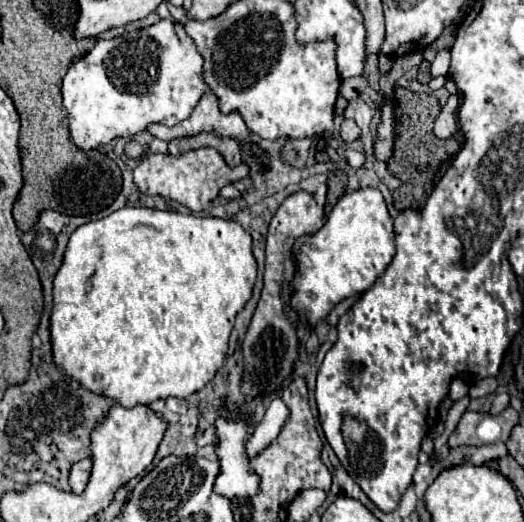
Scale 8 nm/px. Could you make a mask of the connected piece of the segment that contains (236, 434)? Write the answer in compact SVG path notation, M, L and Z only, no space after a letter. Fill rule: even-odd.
M216 420L218 434L218 458L220 476L216 478L214 490L226 498L234 496L254 496L258 490L258 476L248 472L248 460L244 454L244 444L248 440L246 426L238 420Z

